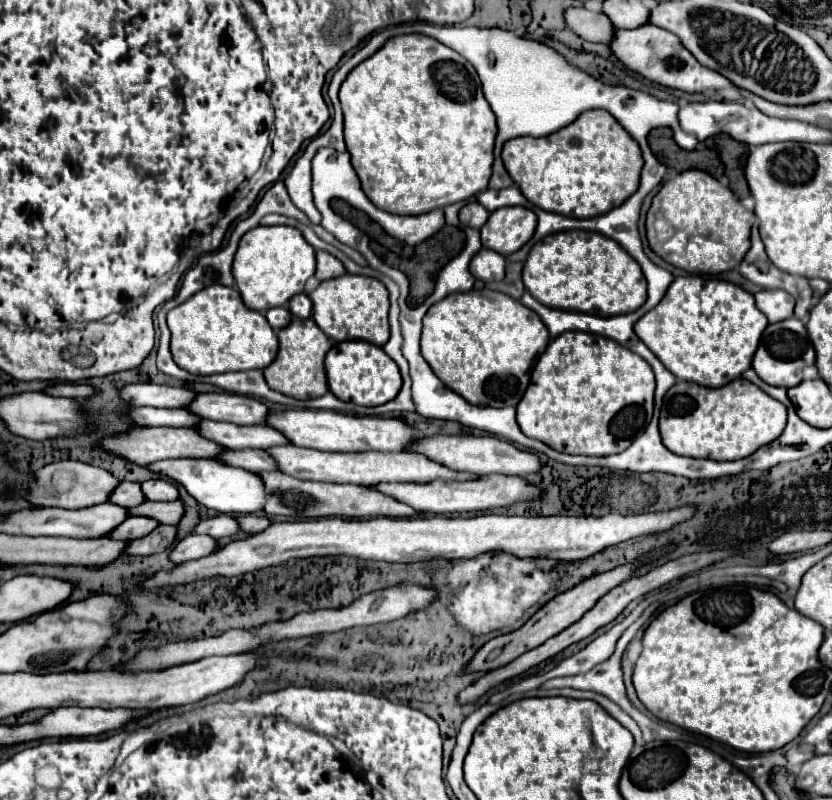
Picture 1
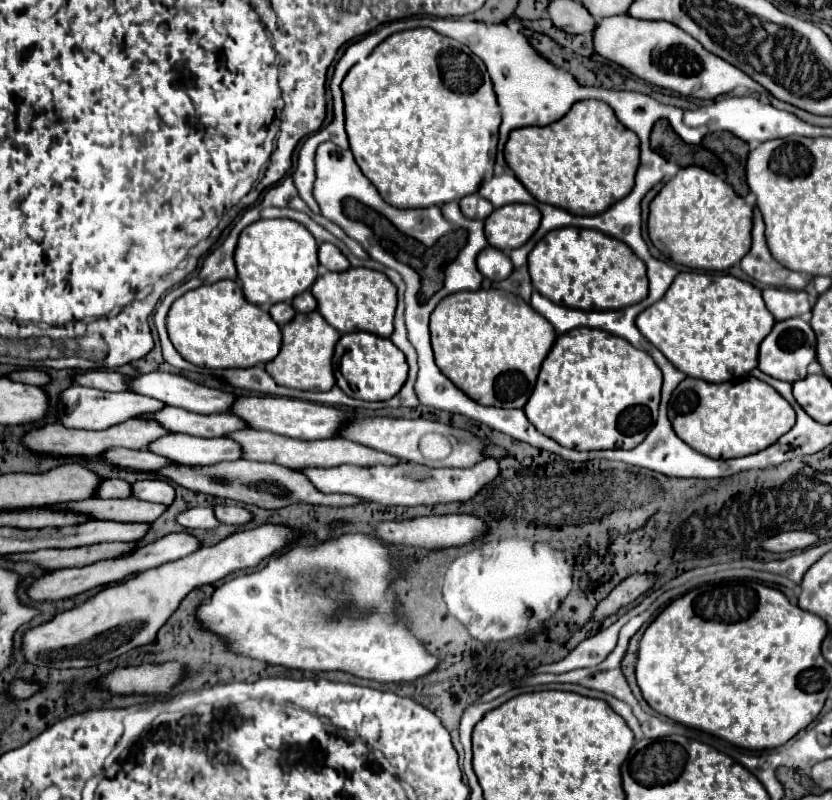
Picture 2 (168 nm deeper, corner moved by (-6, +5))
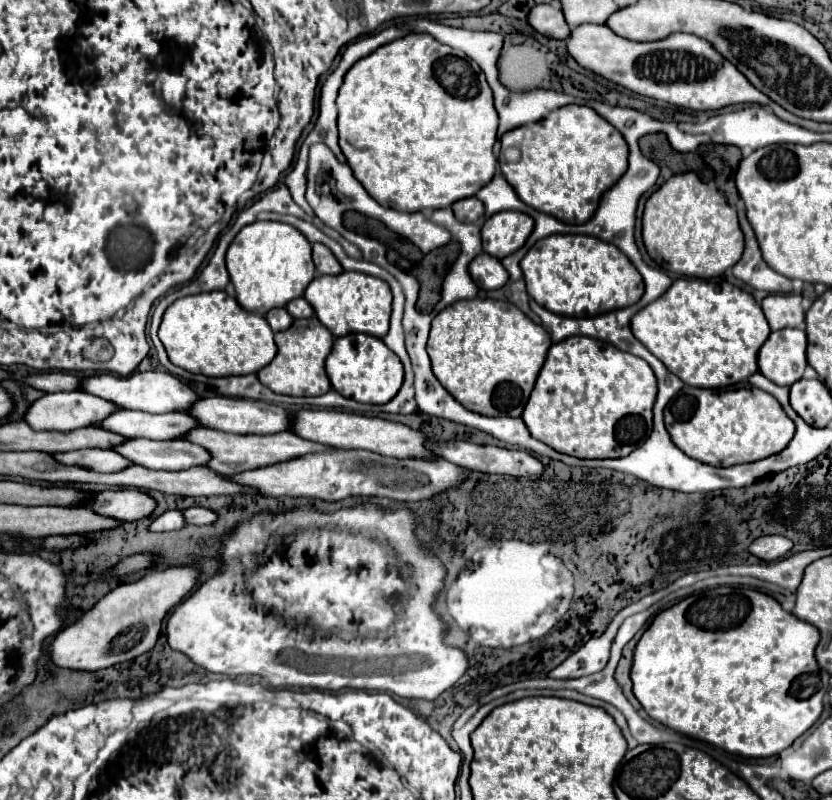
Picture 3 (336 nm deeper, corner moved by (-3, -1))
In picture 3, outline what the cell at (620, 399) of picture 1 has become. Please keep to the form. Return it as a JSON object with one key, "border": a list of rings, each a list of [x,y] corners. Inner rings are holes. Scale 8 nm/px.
{"border":[[[571,336],[549,348],[537,384],[523,410],[523,420],[533,438],[549,444],[557,452],[575,458],[623,458],[647,440],[653,428],[651,410],[655,398],[657,378],[645,360],[589,336]]]}

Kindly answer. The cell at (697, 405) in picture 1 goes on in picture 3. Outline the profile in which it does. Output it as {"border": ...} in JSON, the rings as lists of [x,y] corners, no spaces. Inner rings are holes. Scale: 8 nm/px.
{"border":[[[749,382],[735,384],[729,388],[719,388],[719,390],[683,386],[665,410],[665,426],[671,440],[675,442],[679,450],[683,450],[687,456],[697,458],[699,462],[705,462],[709,466],[735,466],[735,464],[767,458],[775,452],[781,452],[795,434],[795,424],[783,412],[781,404],[777,404],[777,400],[773,400],[773,396],[769,396],[767,392],[753,388]]]}

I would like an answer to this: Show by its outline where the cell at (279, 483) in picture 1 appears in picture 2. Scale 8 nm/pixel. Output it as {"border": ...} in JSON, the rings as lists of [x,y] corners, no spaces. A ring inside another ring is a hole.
{"border":[[[250,460],[220,462],[214,466],[170,464],[156,470],[156,474],[194,492],[204,492],[210,496],[222,496],[222,498],[230,498],[246,504],[256,504],[260,508],[284,508],[298,502],[320,504],[320,506],[352,506],[362,502],[358,498],[348,498],[342,494],[320,494],[318,490],[312,490],[312,486],[308,486],[308,478],[304,478],[304,474],[296,474],[296,470],[290,470],[278,464],[264,464],[264,462],[250,462]]]}

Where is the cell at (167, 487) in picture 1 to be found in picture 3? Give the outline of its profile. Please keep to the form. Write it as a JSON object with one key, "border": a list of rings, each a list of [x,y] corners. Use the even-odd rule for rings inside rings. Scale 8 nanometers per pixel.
{"border":[[[123,488],[123,490],[99,492],[85,506],[95,510],[97,514],[113,516],[121,522],[133,522],[153,514],[153,510],[157,508],[157,500],[151,498],[147,492],[141,492],[135,488]]]}

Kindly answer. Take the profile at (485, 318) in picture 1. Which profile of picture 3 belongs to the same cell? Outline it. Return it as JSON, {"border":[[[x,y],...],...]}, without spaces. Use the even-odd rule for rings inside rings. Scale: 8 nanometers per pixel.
{"border":[[[459,300],[431,322],[427,352],[433,374],[467,410],[483,416],[521,416],[551,346],[549,332],[503,300]]]}

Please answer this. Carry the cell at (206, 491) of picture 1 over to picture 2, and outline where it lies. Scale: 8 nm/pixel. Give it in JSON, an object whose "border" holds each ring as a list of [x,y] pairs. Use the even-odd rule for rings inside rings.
{"border":[[[110,448],[102,454],[102,458],[112,466],[138,470],[158,470],[166,464],[172,464],[168,458],[160,458],[150,450],[130,450],[130,448]]]}

